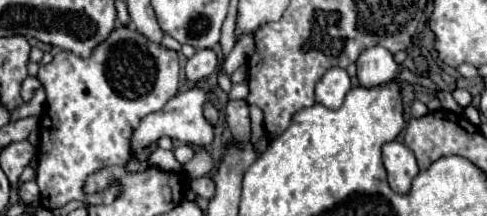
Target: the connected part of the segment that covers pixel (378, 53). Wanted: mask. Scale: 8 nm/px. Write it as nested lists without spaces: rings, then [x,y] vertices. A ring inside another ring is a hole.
[[[373,46],[371,50],[365,50],[357,60],[357,80],[363,88],[377,88],[389,84],[399,66],[393,60],[393,54],[389,50],[383,50],[383,46]]]

